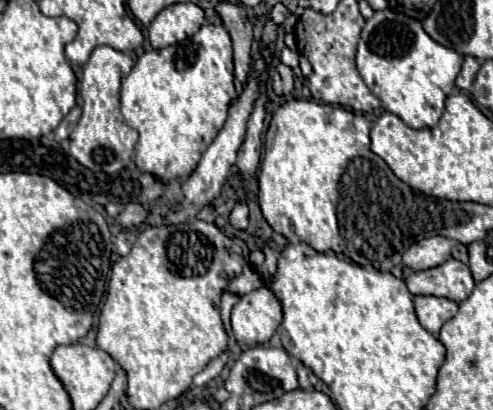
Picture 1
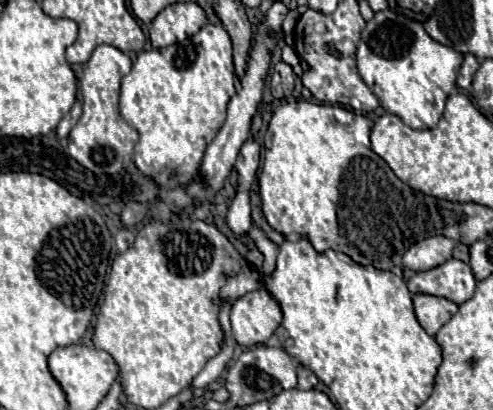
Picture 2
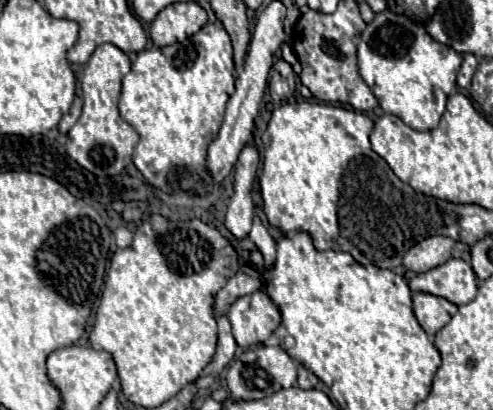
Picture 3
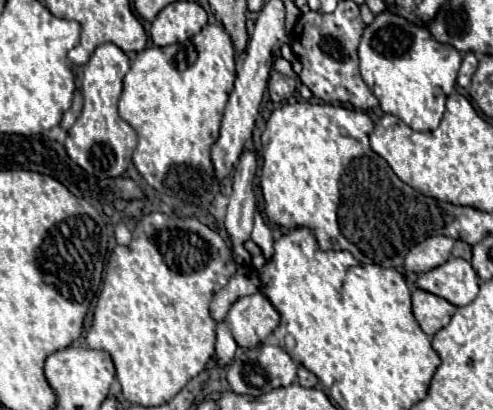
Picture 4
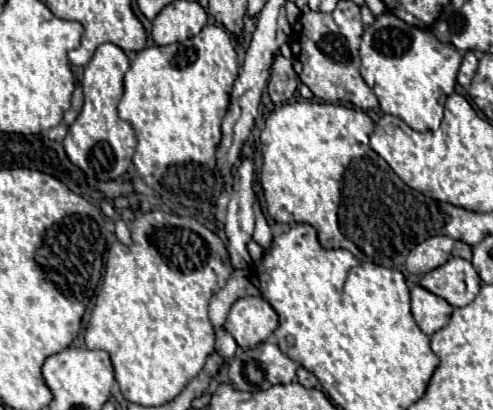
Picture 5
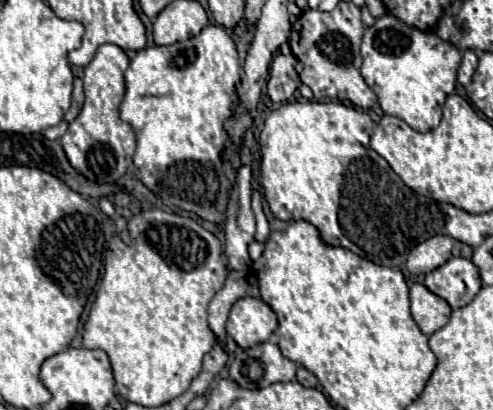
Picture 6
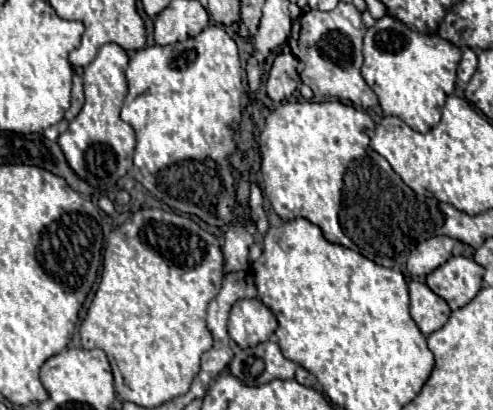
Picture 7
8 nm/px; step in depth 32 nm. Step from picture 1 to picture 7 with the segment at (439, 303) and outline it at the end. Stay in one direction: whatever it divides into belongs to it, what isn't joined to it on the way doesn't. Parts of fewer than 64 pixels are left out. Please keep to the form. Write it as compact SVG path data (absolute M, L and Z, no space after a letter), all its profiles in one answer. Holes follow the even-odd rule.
M410 282L410 314L422 334L432 334L440 330L448 322L450 312L450 306L424 282Z

